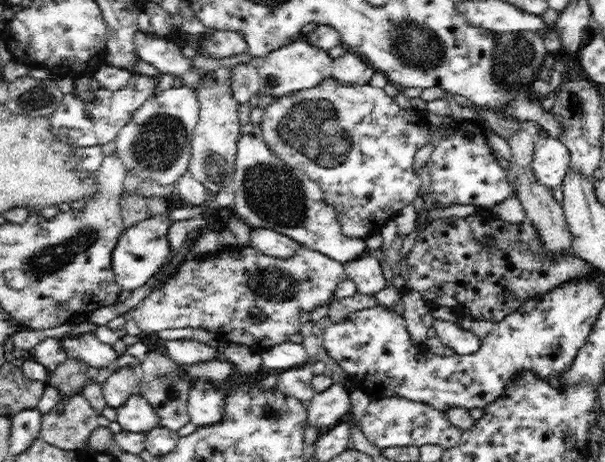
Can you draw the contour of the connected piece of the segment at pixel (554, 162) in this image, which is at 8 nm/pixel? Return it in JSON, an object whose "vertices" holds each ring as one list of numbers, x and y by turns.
{"vertices":[[541,136,536,139,534,173,538,181,551,188,563,186,571,164,570,150,559,138]]}

